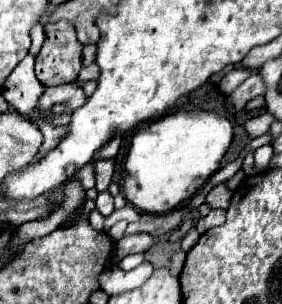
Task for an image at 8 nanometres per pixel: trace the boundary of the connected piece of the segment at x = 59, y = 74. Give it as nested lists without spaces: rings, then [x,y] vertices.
[[[69,21],[47,23],[45,43],[37,55],[35,75],[45,87],[71,83],[81,69],[83,45],[75,37],[75,29]]]

